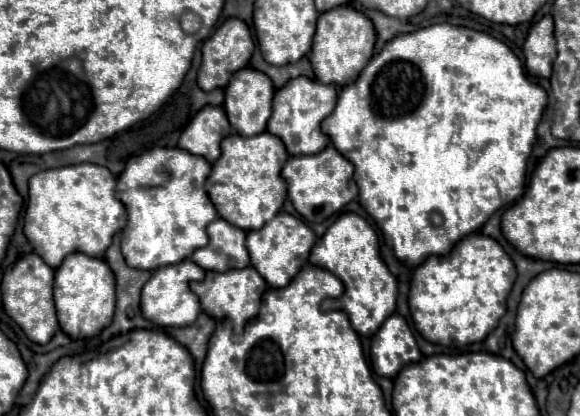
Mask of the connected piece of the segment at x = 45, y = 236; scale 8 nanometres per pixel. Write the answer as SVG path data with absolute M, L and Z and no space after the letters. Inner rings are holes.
M74 164L52 170L42 170L30 178L30 200L24 212L24 234L34 246L34 252L48 262L48 266L58 268L60 262L72 252L84 252L88 256L104 256L114 234L126 224L126 208L114 196L116 176L98 164Z

